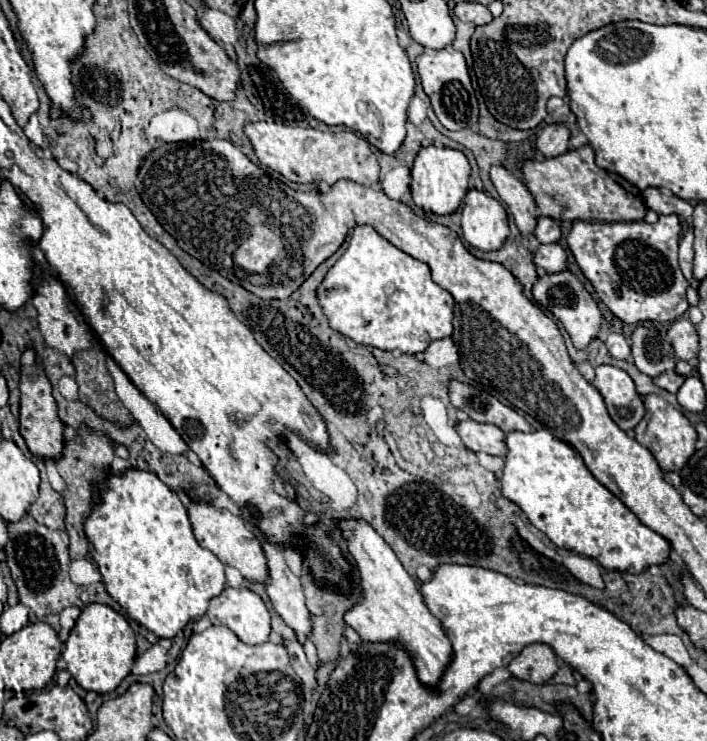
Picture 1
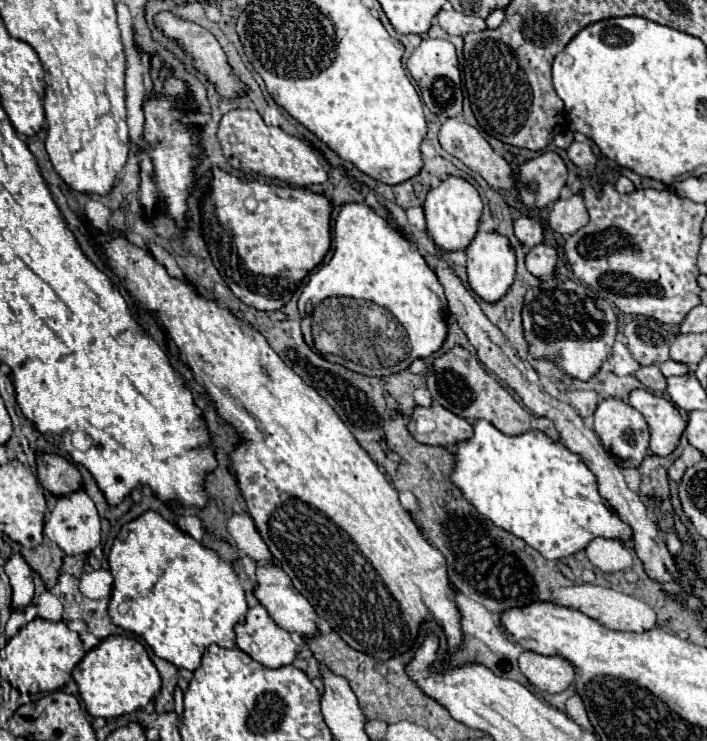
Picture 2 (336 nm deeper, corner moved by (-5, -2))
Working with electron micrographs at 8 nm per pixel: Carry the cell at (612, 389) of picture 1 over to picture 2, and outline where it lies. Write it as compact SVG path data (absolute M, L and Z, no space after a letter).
M615 398L601 400L593 418L595 418L595 432L601 438L603 446L617 460L621 460L624 467L639 467L647 454L647 446L649 446L649 430L647 430L645 418L633 406L629 406L621 400L615 400Z

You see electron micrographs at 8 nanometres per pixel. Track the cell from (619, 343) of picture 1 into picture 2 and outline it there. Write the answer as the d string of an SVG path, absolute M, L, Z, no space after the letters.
M615 342L613 346L613 352L609 356L609 364L613 366L613 372L617 376L629 376L629 374L635 374L639 364L633 360L629 348L623 344L623 342Z

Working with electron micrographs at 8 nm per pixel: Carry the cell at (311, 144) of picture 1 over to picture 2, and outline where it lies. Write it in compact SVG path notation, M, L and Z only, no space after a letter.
M231 110L221 118L219 144L225 158L233 168L245 174L263 174L267 178L283 180L291 186L307 188L313 184L323 184L327 180L327 170L319 160L319 154L301 138L283 132L277 126L267 126L257 110Z

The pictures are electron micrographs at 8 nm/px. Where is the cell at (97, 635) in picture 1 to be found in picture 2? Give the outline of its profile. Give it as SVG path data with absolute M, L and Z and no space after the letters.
M109 636L101 640L97 648L87 652L83 662L73 670L73 678L79 686L79 694L87 712L93 718L117 718L145 708L161 690L161 678L147 650L127 636Z

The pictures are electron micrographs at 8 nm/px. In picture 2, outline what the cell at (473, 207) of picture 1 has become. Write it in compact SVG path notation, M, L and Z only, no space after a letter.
M479 230L467 248L467 280L471 290L487 304L499 302L515 280L515 252L509 240L497 232Z

